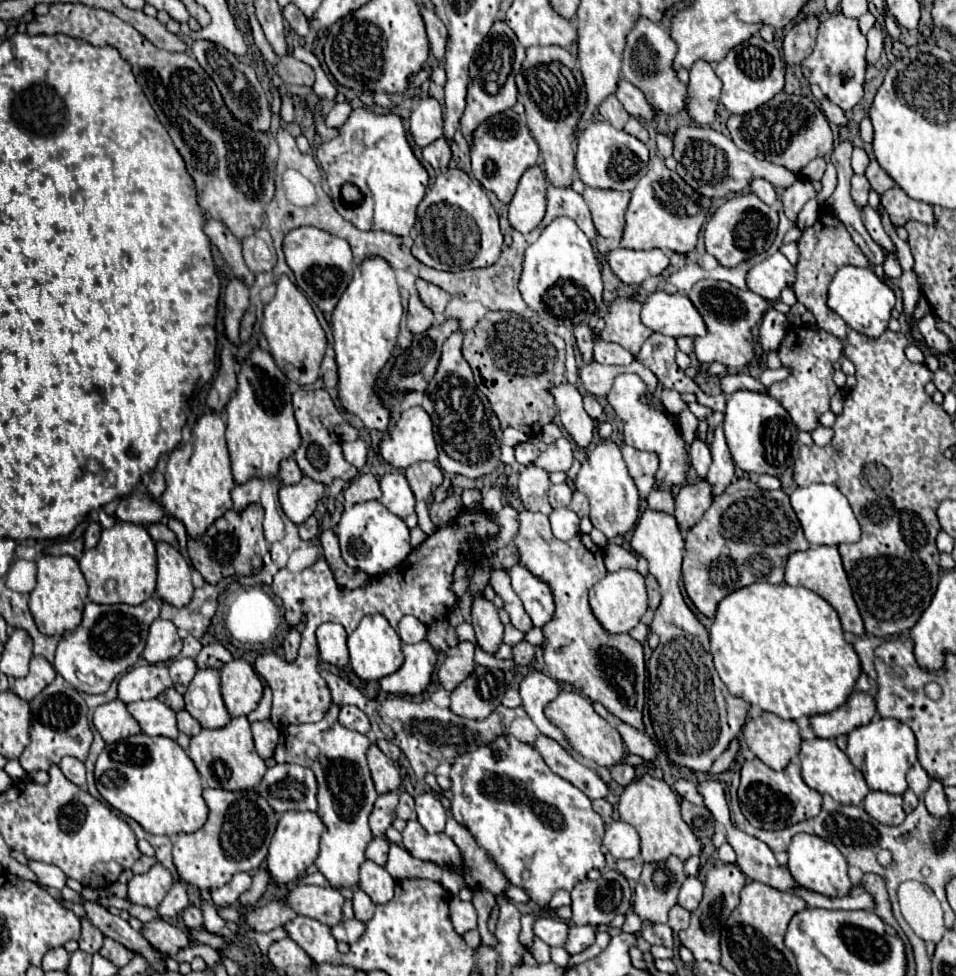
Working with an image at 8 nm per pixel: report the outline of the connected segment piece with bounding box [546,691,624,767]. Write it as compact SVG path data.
M562 691L548 705L546 715L548 715L548 719L552 719L552 723L556 723L564 731L572 749L578 755L582 755L586 761L592 761L594 765L602 765L602 767L614 767L624 759L624 741L622 741L620 733L606 719L602 719L592 709L592 703L586 697L582 697L580 693Z

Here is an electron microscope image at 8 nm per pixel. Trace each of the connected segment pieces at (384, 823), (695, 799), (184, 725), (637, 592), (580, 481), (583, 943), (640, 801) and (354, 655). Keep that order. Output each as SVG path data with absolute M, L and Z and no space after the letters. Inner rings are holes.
M396 793L380 795L376 799L374 809L370 813L370 829L372 829L374 837L384 837L384 831L396 819L396 805L398 805L398 795Z
M678 779L678 781L674 783L674 791L676 791L682 799L686 799L686 801L690 801L690 803L694 803L694 805L702 805L700 793L696 791L696 785L694 785L692 781L688 781L688 779Z
M186 709L178 711L176 715L178 715L178 727L180 727L180 731L182 731L182 733L186 733L188 737L196 737L196 735L202 731L200 723L198 723L196 719L192 719L192 717L190 717L190 713L188 713Z
M620 569L620 571L608 573L602 581L598 581L590 589L590 607L598 623L608 633L630 633L640 623L642 615L648 609L644 577L636 569Z
M600 443L590 453L588 459L582 463L582 469L576 479L576 489L584 493L590 501L590 521L596 529L600 529L608 539L624 535L630 531L638 519L638 489L632 483L628 469L624 465L622 453L614 443Z
M570 925L568 929L568 939L566 943L562 945L570 955L574 953L582 953L586 947L590 947L594 943L594 927L592 925L584 925L584 927L578 927L578 925Z
M648 773L640 779L634 779L630 785L626 785L624 793L620 795L618 811L620 819L630 823L638 831L642 841L640 849L644 863L664 863L670 855L676 855L680 861L686 861L692 855L700 855L702 845L688 827L688 823L682 819L676 793L664 781Z
M382 615L364 617L356 627L356 631L348 637L348 649L350 649L350 665L356 671L356 675L364 681L378 681L386 675L392 675L404 663L402 641Z

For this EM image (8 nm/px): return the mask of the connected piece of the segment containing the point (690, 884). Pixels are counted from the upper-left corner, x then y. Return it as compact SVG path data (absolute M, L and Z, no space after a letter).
M688 877L680 889L680 895L678 895L678 905L682 905L684 909L688 911L694 911L698 909L700 901L702 901L702 891L704 891L704 885L702 881L698 881L696 877Z

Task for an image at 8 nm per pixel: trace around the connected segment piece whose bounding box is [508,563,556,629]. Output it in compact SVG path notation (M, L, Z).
M514 565L512 569L508 569L510 577L512 577L512 587L516 591L516 595L522 599L526 613L530 615L530 619L534 621L536 627L544 627L546 623L550 623L554 619L554 595L552 589L546 581L538 579L536 575L532 575L528 571L528 567L524 565Z

